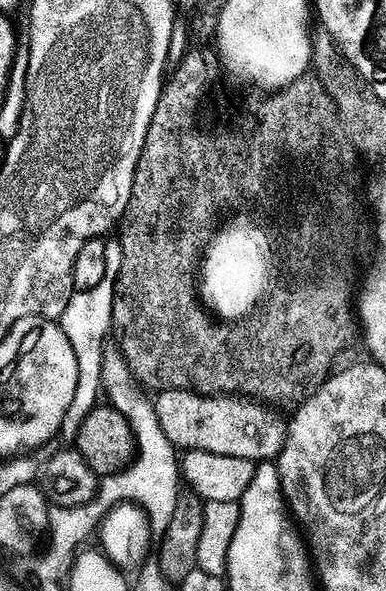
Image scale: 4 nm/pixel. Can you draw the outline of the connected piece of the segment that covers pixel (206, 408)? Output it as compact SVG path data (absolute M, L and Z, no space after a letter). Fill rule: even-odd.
M165 390L153 403L155 421L180 451L200 450L217 456L239 457L248 464L267 464L276 457L275 421L279 414L254 397L208 396L195 394L192 390Z

